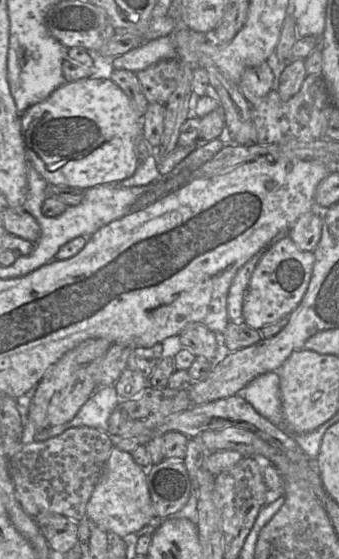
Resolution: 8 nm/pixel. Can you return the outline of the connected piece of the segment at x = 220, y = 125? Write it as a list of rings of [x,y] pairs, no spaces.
[[[221,109],[214,110],[203,117],[187,118],[178,136],[178,146],[197,143],[197,147],[217,139],[224,132],[225,120]]]

